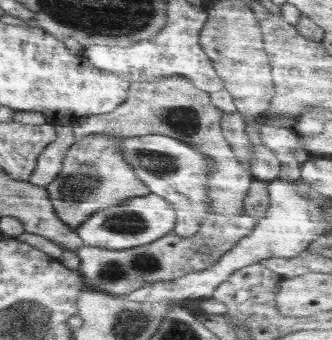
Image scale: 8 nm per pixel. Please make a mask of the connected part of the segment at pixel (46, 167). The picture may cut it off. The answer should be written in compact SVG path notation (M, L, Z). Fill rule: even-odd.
M64 124L54 125L56 136L48 148L38 156L34 172L30 175L28 182L46 187L58 176L66 152L76 141L72 130L73 128L66 128Z

